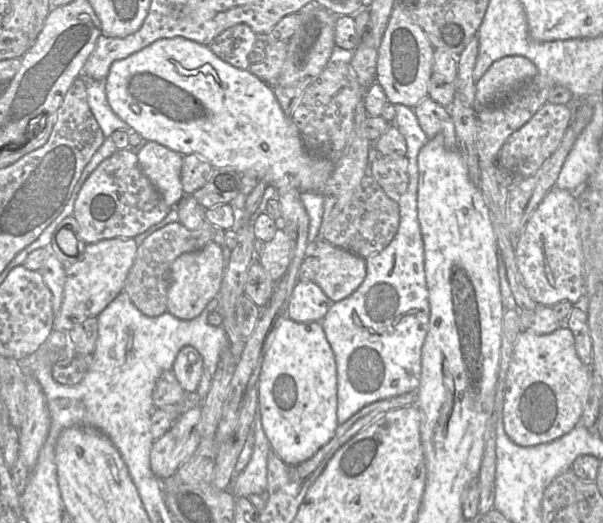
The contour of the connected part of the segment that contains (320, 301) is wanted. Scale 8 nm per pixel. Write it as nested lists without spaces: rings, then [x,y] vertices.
[[[299,280],[288,302],[287,316],[296,322],[321,322],[331,301],[315,281]]]

